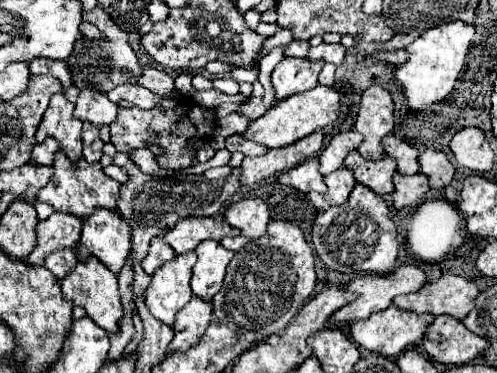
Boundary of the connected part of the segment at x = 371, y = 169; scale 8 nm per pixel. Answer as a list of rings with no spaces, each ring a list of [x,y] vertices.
[[[357,150],[347,154],[345,166],[355,174],[357,182],[369,186],[375,194],[387,196],[393,192],[393,174],[397,172],[397,162],[391,156],[381,160],[367,160]]]

